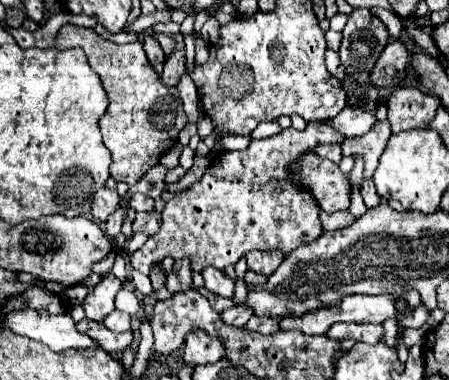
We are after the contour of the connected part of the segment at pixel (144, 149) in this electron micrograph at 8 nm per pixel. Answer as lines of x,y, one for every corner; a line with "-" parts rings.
64,25
58,31
54,47
58,49
82,47
86,51
88,63
100,75
102,85
110,99
110,105
104,117
100,119
104,145
112,153
110,175
116,181
124,181
126,185
136,185
144,177
144,173
152,169
152,165
156,165
160,157
178,143
178,133
188,123
178,89
162,83
160,75
148,61
144,45
140,41
116,45
98,35
90,27

